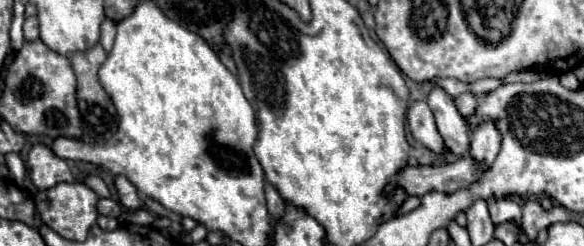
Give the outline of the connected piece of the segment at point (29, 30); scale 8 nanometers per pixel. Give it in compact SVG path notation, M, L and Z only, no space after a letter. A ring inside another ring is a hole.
M27 17L25 25L23 25L23 33L27 41L33 41L39 37L39 25L37 25L37 17Z

